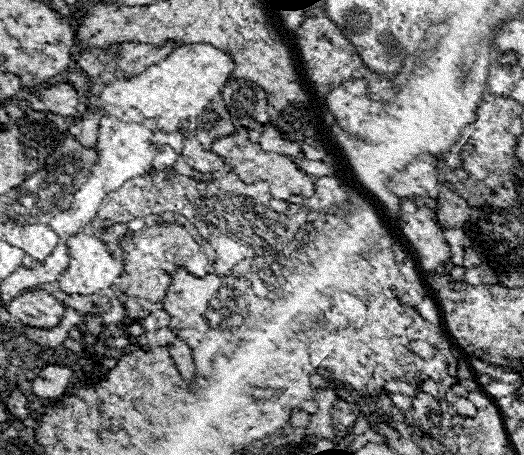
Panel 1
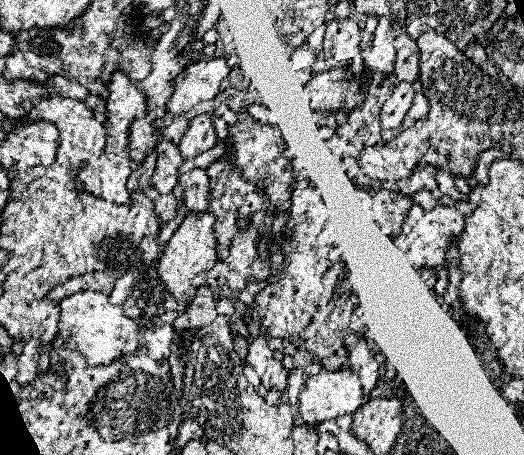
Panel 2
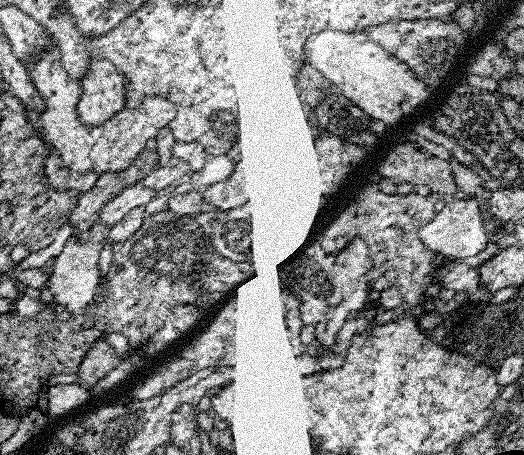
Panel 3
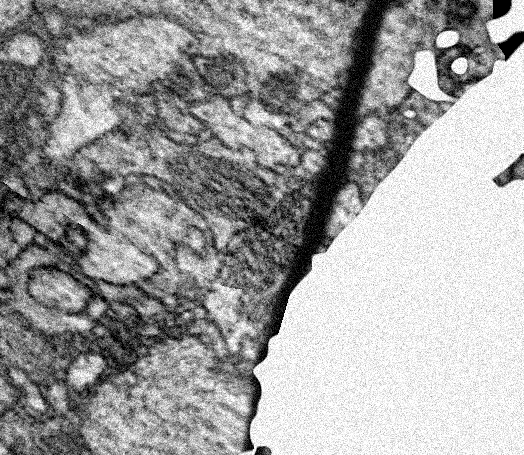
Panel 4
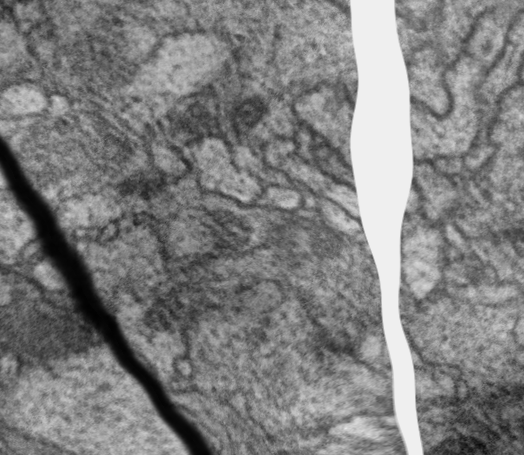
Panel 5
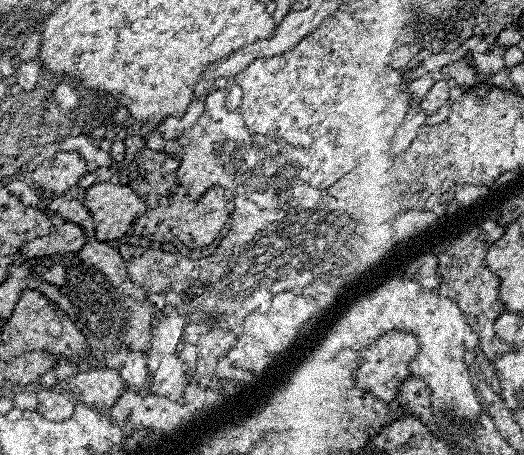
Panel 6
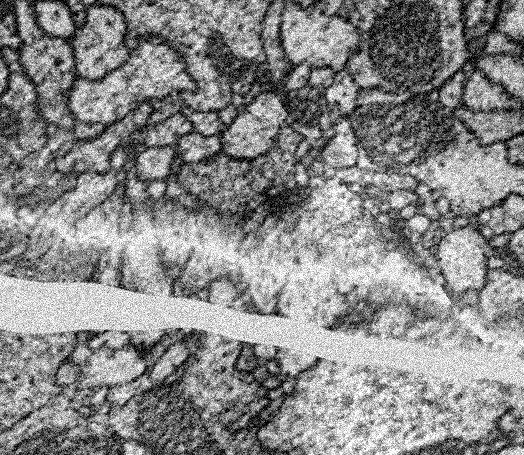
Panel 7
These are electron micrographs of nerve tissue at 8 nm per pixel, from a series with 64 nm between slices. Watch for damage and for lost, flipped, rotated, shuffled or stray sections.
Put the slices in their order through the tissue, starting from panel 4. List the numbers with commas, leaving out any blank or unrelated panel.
4, 1, 6, 3, 5, 2, 7

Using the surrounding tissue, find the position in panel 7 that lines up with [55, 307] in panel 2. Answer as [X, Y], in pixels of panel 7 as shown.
[290, 15]

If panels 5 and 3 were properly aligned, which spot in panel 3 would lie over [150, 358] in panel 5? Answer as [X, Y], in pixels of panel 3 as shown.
[337, 327]

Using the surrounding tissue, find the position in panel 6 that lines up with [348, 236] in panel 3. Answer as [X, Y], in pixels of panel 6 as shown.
[202, 197]

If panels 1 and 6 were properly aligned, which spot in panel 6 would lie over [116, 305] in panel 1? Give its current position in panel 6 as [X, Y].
[136, 169]

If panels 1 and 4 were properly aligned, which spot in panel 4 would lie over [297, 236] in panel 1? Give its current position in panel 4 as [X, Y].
[285, 204]

